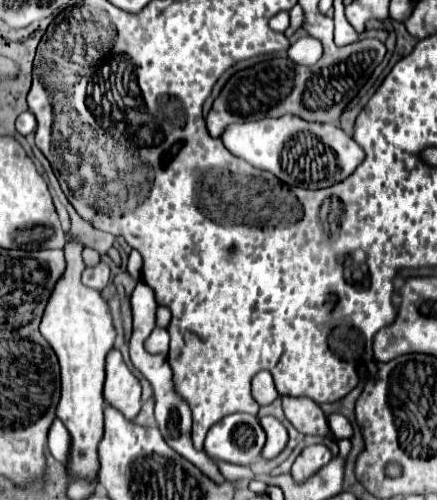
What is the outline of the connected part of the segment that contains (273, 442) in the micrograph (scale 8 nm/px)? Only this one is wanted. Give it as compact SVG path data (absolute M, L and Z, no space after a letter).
M265 416L261 418L261 426L267 434L267 442L265 442L265 448L261 452L261 456L265 460L271 460L275 456L281 454L281 450L287 446L287 440L289 440L289 434L287 434L287 428L273 416Z

